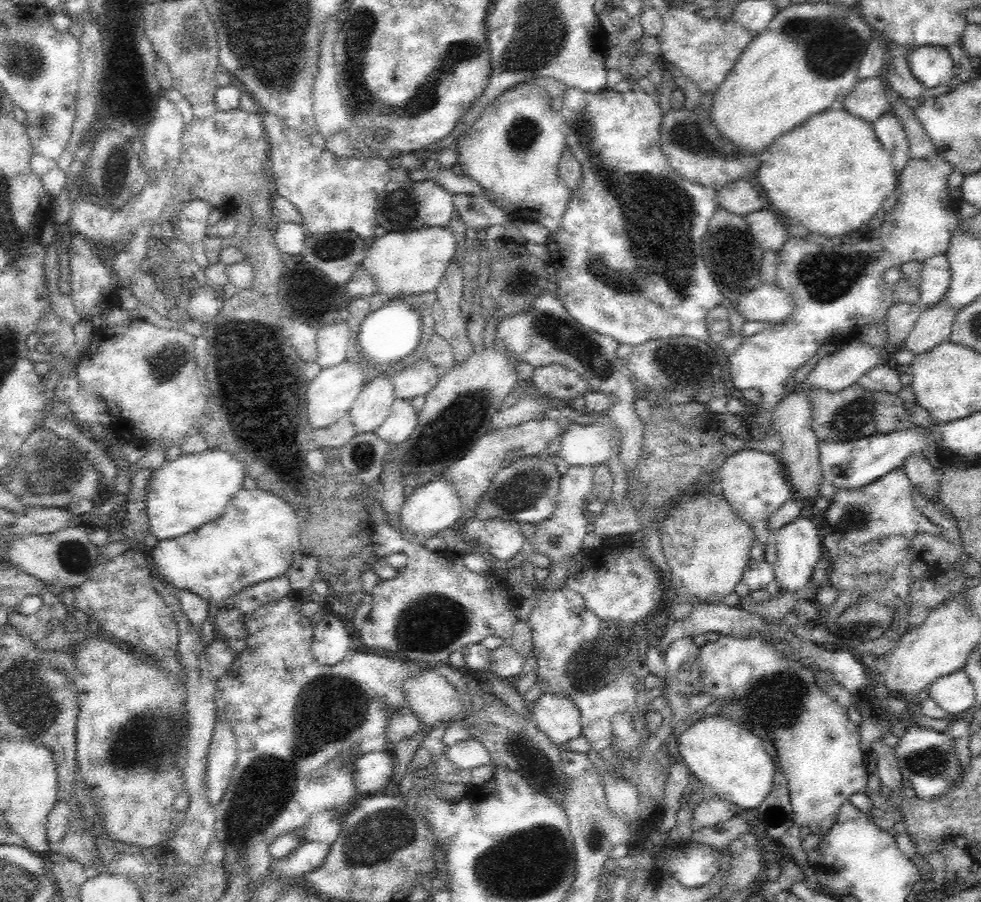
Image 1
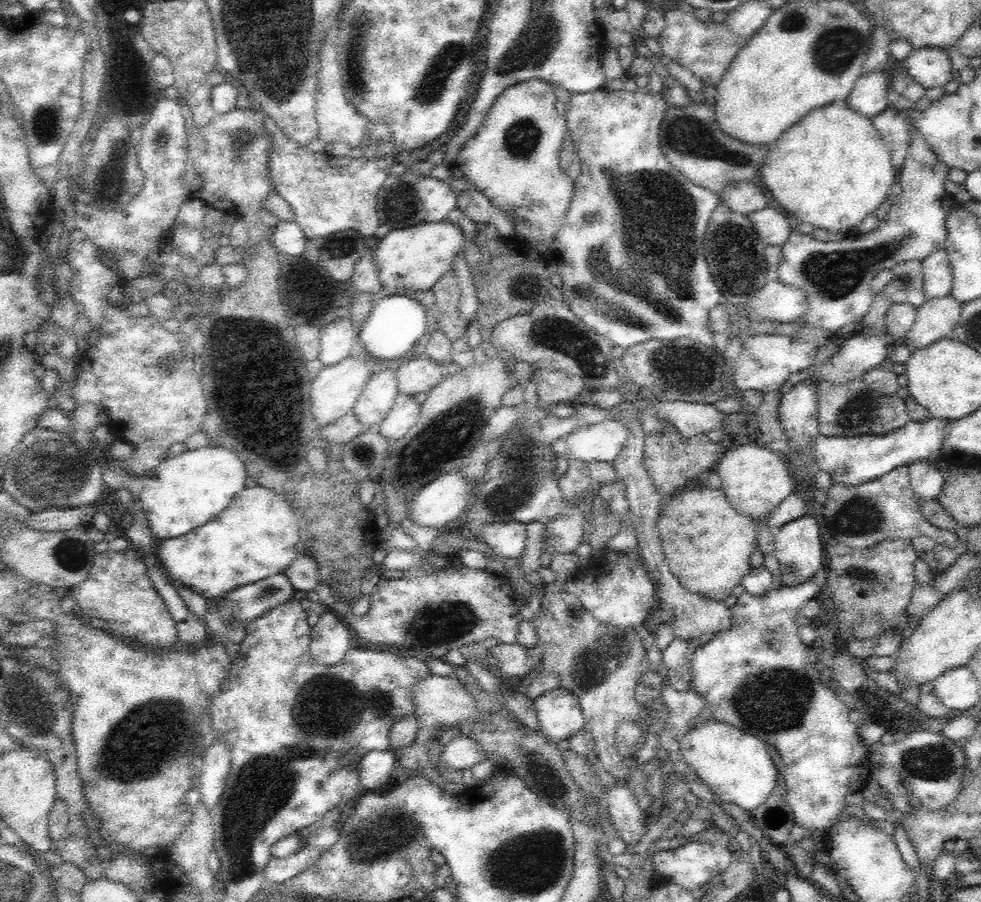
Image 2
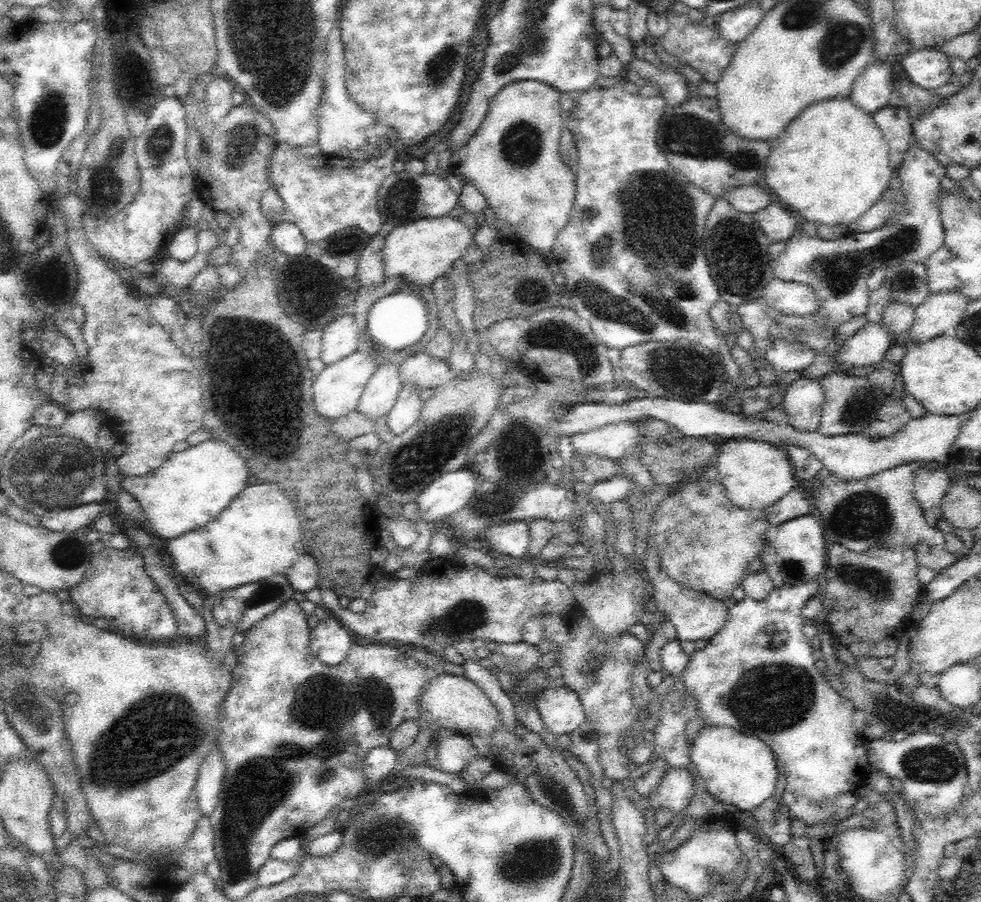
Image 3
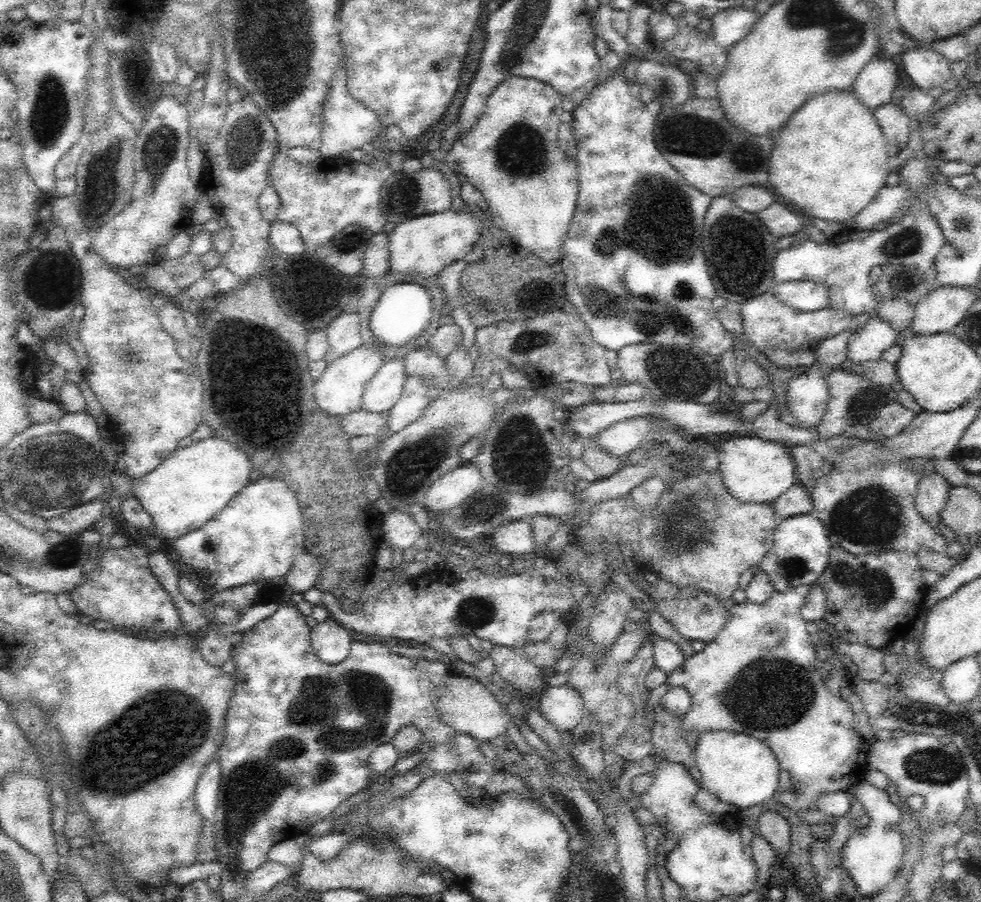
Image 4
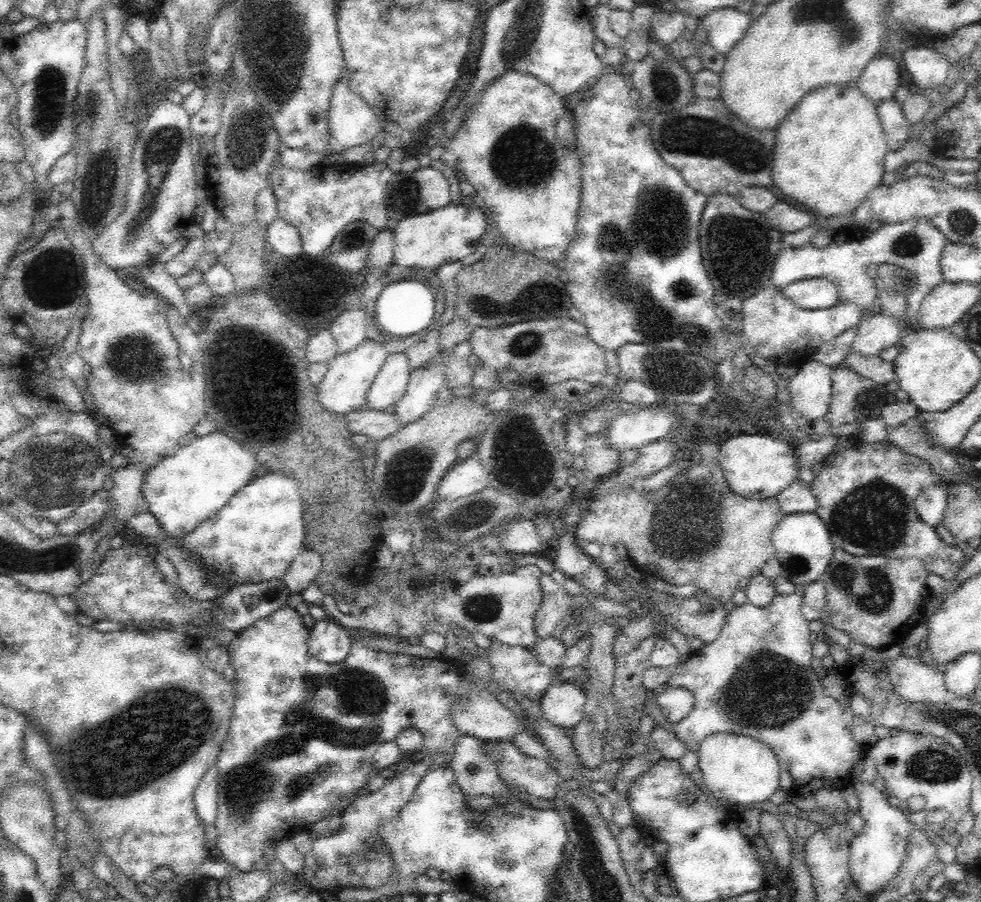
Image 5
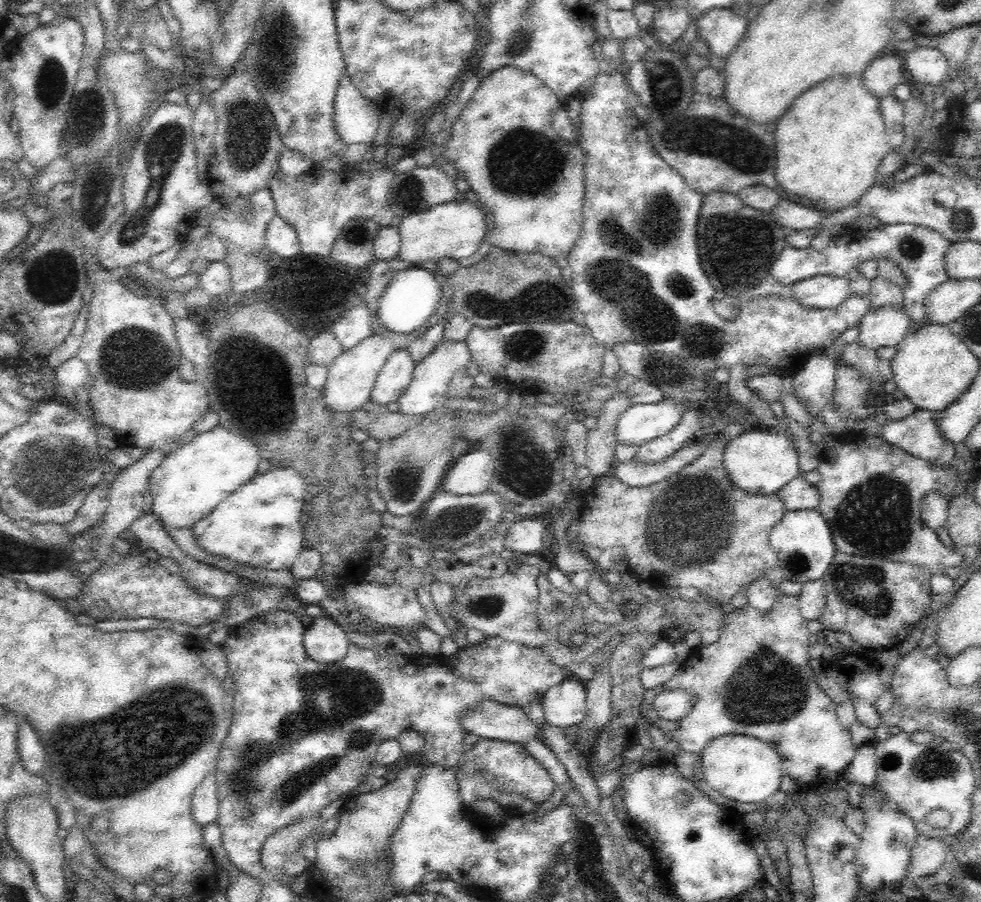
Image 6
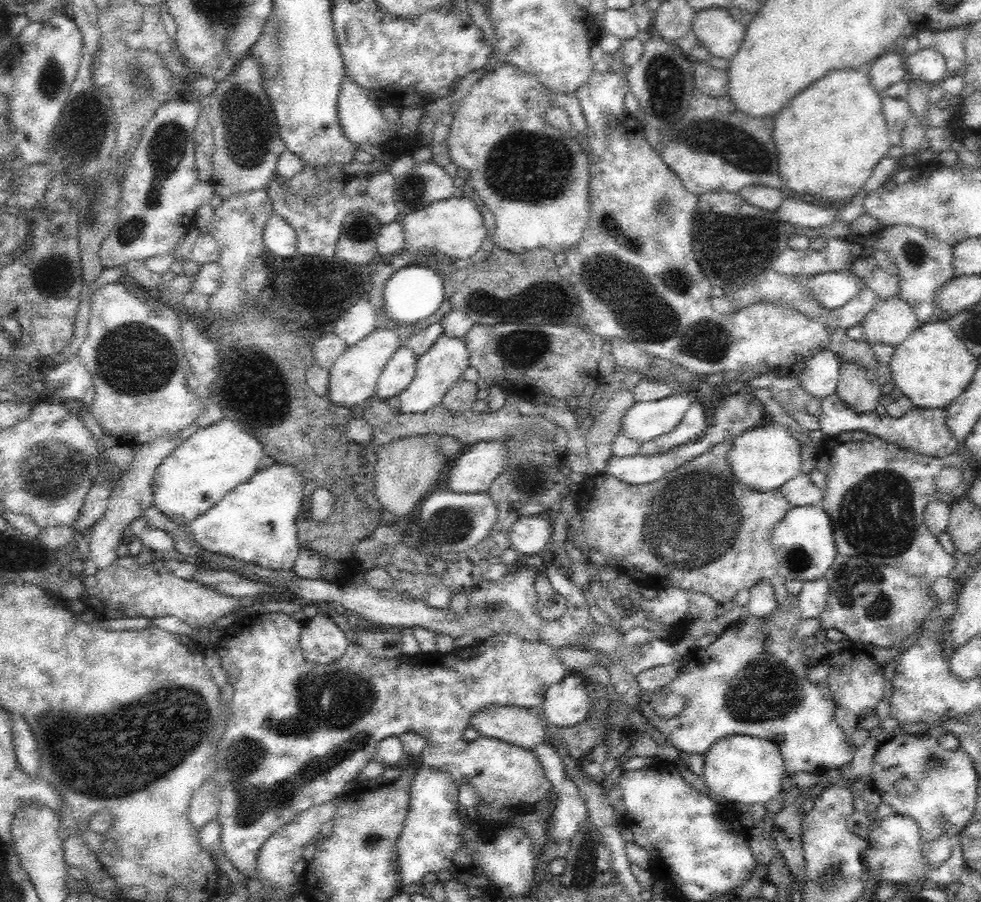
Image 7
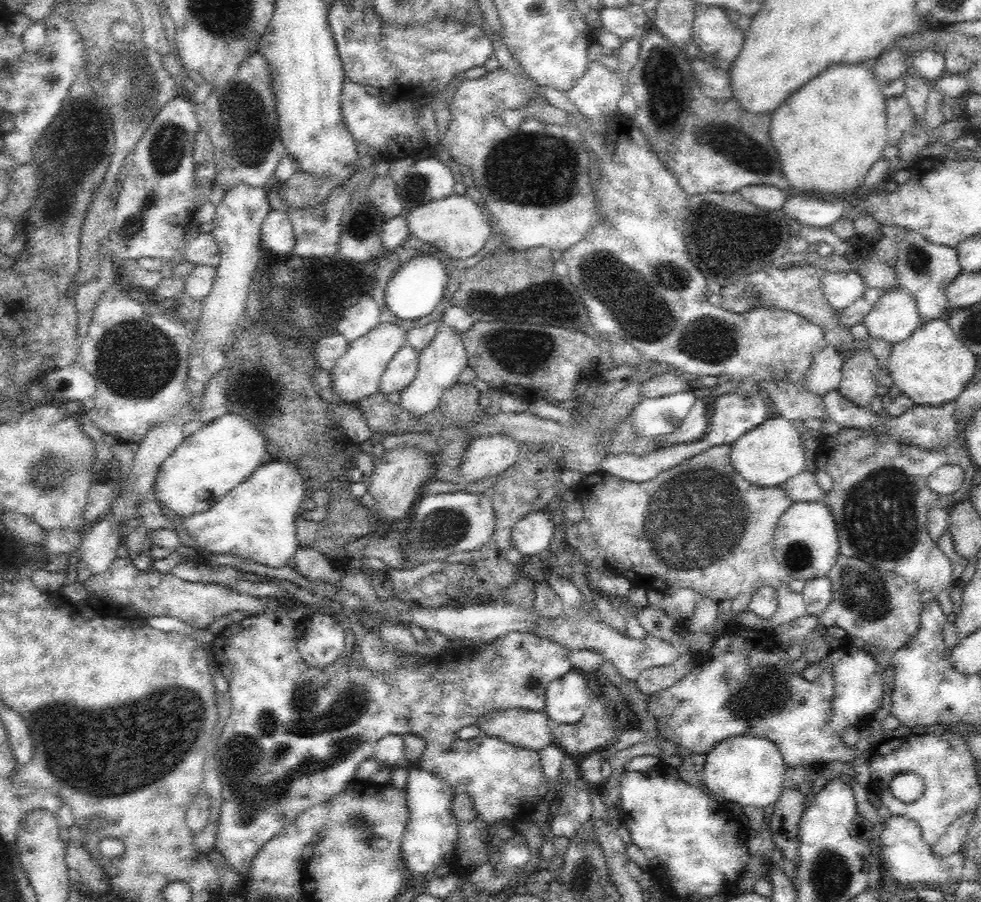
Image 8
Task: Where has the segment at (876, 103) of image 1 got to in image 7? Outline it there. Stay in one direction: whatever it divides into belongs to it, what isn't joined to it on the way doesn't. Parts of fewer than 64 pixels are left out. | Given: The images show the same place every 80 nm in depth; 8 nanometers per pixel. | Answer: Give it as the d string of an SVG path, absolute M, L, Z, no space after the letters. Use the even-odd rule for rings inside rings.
M894 50L884 53L874 60L867 72L872 87L878 92L884 92L892 84L904 81L905 74L906 66L902 62L902 57L900 54L894 53Z

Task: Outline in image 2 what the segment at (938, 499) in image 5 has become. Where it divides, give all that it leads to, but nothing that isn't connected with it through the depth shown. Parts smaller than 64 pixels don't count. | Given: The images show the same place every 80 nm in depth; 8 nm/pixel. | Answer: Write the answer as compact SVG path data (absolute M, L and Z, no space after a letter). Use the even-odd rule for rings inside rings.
M927 459L908 464L908 474L912 490L919 500L934 501L942 492L944 473Z

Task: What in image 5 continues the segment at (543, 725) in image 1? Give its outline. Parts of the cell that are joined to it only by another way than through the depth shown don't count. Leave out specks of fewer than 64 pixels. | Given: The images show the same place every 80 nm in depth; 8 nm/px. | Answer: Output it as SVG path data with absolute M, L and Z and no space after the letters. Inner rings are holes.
M556 680L539 702L548 723L562 729L574 729L584 719L587 696L578 683Z

